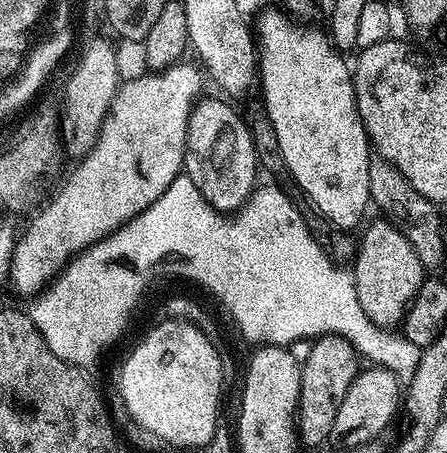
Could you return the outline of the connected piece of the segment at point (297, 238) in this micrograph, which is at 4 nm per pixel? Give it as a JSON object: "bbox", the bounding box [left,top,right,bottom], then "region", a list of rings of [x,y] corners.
{"bbox":[28,173,422,385],"region":[[[180,173],[172,181],[172,185],[168,185],[168,189],[164,189],[164,193],[160,193],[160,197],[156,201],[152,201],[152,205],[148,209],[144,209],[144,213],[140,213],[132,221],[128,221],[120,229],[116,229],[108,237],[104,237],[96,245],[92,245],[87,251],[82,251],[75,255],[61,271],[58,272],[56,278],[33,300],[34,308],[29,308],[28,314],[30,320],[36,325],[36,329],[40,329],[40,333],[44,337],[44,341],[48,341],[48,349],[52,349],[52,353],[56,353],[56,357],[60,357],[64,361],[68,361],[72,365],[83,369],[90,369],[90,366],[97,361],[102,355],[105,347],[110,347],[122,335],[122,330],[126,327],[126,322],[130,319],[130,314],[134,311],[134,306],[138,303],[138,298],[142,295],[142,290],[149,285],[154,279],[154,270],[162,263],[162,271],[166,275],[183,275],[186,279],[191,279],[194,283],[199,283],[204,290],[210,295],[215,295],[222,302],[224,310],[230,314],[232,322],[238,326],[238,331],[253,345],[273,345],[275,347],[286,347],[294,345],[297,339],[302,339],[305,335],[311,337],[319,337],[323,335],[340,335],[350,342],[363,360],[369,361],[371,364],[379,367],[386,367],[397,377],[399,384],[409,385],[412,377],[416,373],[416,367],[420,365],[422,357],[422,348],[412,345],[412,341],[408,341],[405,335],[397,330],[386,330],[377,327],[368,317],[368,313],[364,313],[364,309],[360,309],[360,297],[356,297],[356,285],[354,284],[353,274],[349,270],[346,271],[342,267],[334,267],[335,260],[324,250],[320,244],[314,240],[314,235],[310,232],[310,227],[306,224],[304,216],[298,212],[298,207],[294,203],[290,203],[290,199],[278,187],[261,187],[255,186],[249,198],[240,208],[233,213],[223,213],[213,207],[200,191],[196,189],[192,181],[186,174]]]}

